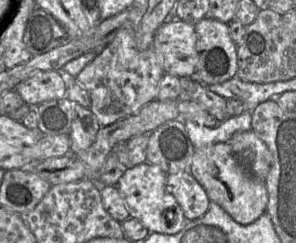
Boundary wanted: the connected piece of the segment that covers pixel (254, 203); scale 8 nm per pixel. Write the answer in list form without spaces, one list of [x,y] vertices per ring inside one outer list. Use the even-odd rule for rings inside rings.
[[[227,142],[195,149],[188,171],[203,187],[209,200],[221,206],[237,223],[251,224],[266,213],[268,192],[265,181],[248,172]]]

